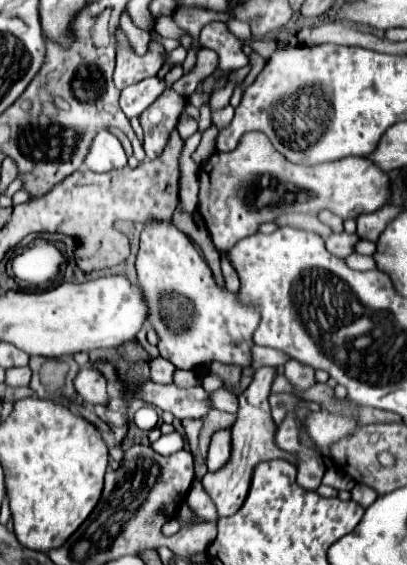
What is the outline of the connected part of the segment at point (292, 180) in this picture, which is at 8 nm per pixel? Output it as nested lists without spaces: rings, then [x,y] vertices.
[[[245,133],[241,137],[237,149],[229,153],[215,151],[199,169],[199,205],[197,211],[205,221],[205,227],[219,251],[231,249],[243,237],[257,233],[261,223],[275,221],[287,213],[307,213],[319,215],[323,209],[331,211],[341,219],[355,219],[363,213],[373,213],[389,201],[389,177],[373,165],[365,157],[345,157],[339,161],[329,161],[325,165],[293,165],[277,149],[273,149],[271,141],[265,133]]]

